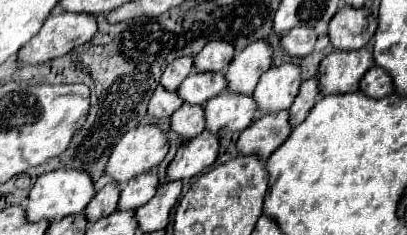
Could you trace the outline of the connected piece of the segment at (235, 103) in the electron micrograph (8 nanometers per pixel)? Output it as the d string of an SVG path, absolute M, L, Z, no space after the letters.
M224 90L218 94L218 104L206 104L206 130L216 134L242 132L254 122L256 110L252 96Z

